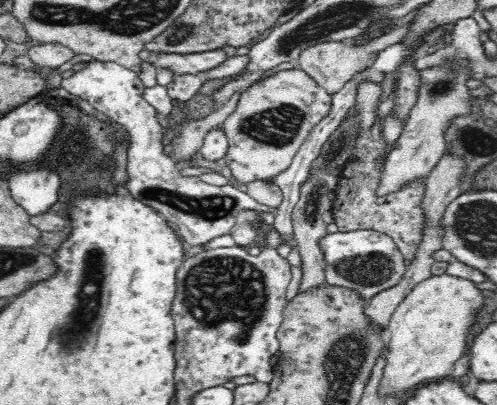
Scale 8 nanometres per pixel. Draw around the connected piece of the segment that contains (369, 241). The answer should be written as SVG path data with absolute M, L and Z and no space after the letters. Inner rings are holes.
M374 230L339 231L327 233L319 242L326 260L326 283L353 289L367 301L384 289L398 285L406 273L405 257L389 235Z

